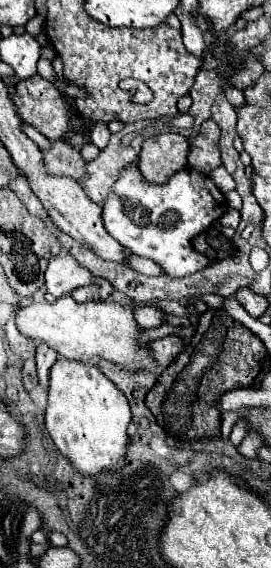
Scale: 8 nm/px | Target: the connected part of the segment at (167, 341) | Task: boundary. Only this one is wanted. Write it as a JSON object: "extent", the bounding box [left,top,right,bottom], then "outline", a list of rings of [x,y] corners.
{"extent":[149,335,183,367],"outline":[[[167,335],[149,343],[149,355],[153,355],[151,359],[157,361],[161,367],[169,367],[181,351],[183,351],[183,339],[177,335]]]}

